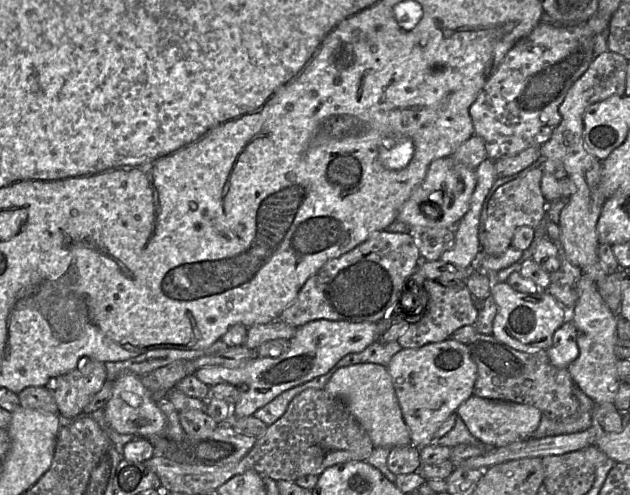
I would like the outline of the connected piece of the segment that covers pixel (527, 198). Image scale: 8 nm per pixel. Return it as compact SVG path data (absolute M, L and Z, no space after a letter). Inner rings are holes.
M541 168L529 170L523 177L511 180L495 190L487 206L483 255L500 256L512 243L515 231L521 226L539 227L546 214L547 202L541 191Z

